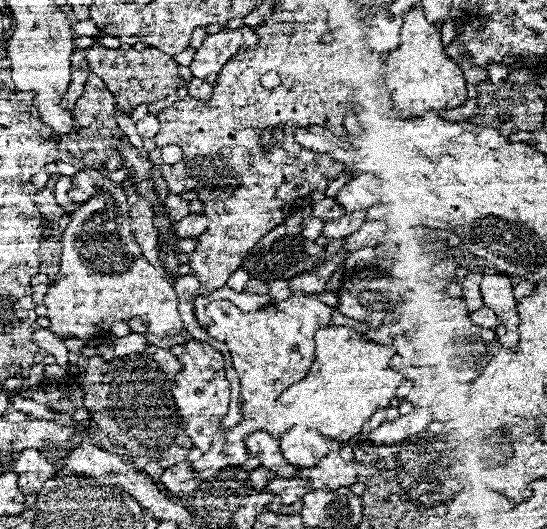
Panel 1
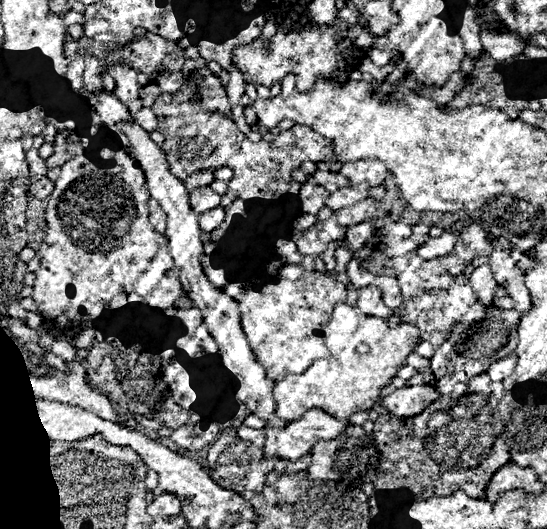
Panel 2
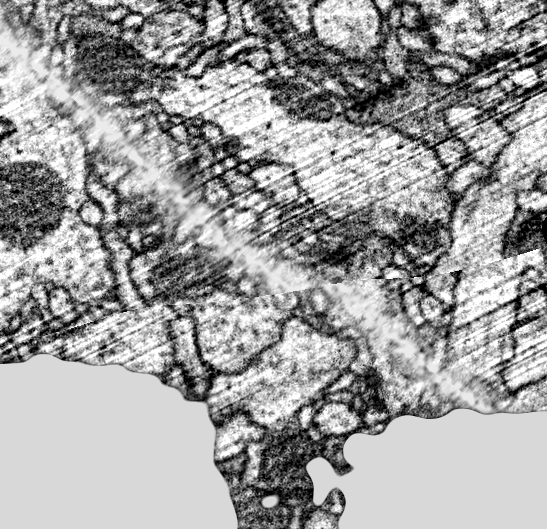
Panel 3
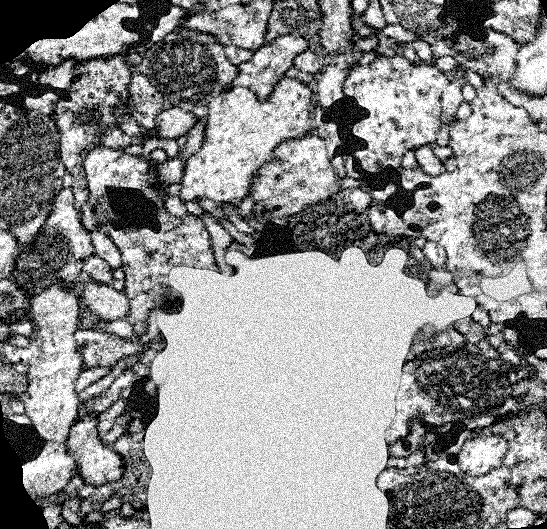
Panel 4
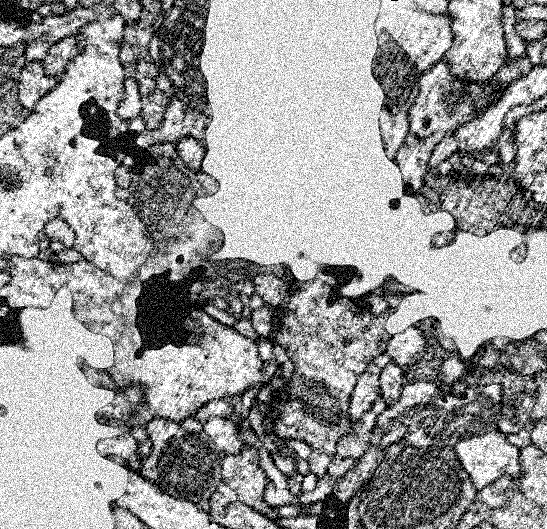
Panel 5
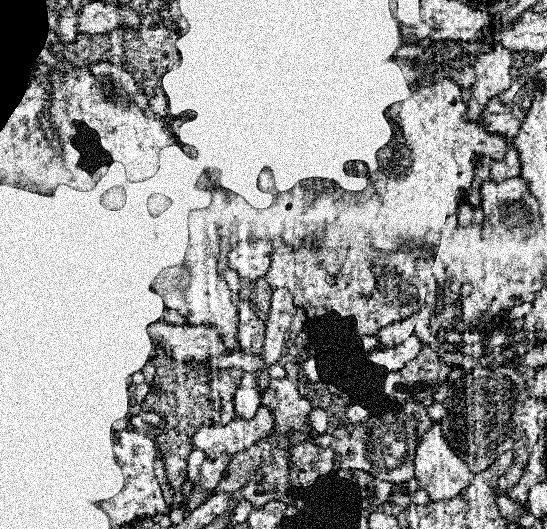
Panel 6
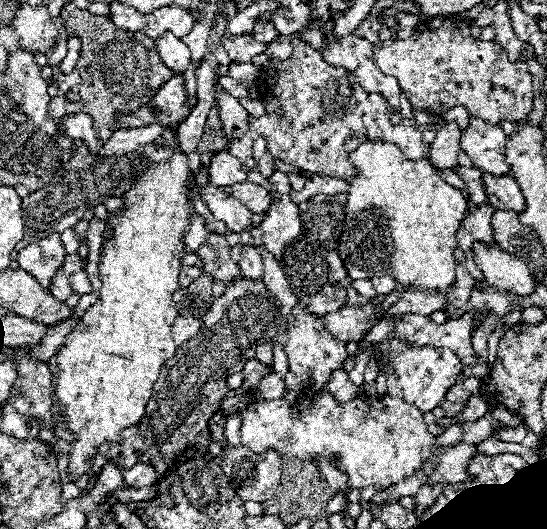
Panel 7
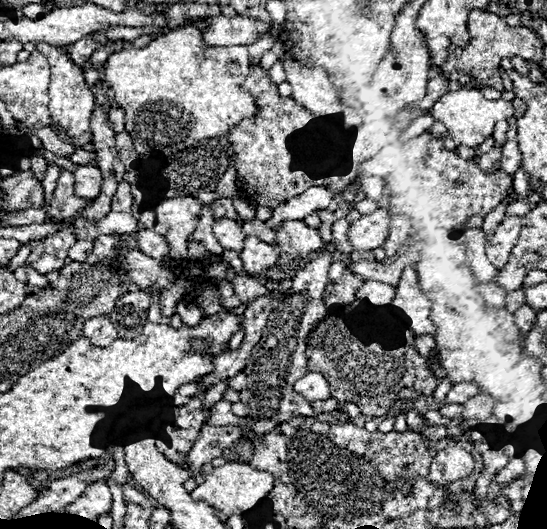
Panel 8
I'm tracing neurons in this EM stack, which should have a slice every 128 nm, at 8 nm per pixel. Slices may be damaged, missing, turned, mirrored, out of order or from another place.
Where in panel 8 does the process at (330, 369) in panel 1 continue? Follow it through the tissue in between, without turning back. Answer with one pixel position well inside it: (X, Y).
(177, 89)

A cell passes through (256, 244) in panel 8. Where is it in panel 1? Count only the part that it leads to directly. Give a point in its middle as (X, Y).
(361, 193)

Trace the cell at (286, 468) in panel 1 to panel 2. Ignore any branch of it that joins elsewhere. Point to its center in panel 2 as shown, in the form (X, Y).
(223, 316)

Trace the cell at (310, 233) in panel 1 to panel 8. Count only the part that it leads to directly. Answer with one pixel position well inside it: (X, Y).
(130, 315)

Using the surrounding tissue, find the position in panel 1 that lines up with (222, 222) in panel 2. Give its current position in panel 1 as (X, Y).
(212, 241)

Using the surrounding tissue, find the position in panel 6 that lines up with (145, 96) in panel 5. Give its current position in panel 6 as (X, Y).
(158, 69)

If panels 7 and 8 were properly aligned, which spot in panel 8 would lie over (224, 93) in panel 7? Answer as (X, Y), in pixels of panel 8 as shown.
(335, 250)

